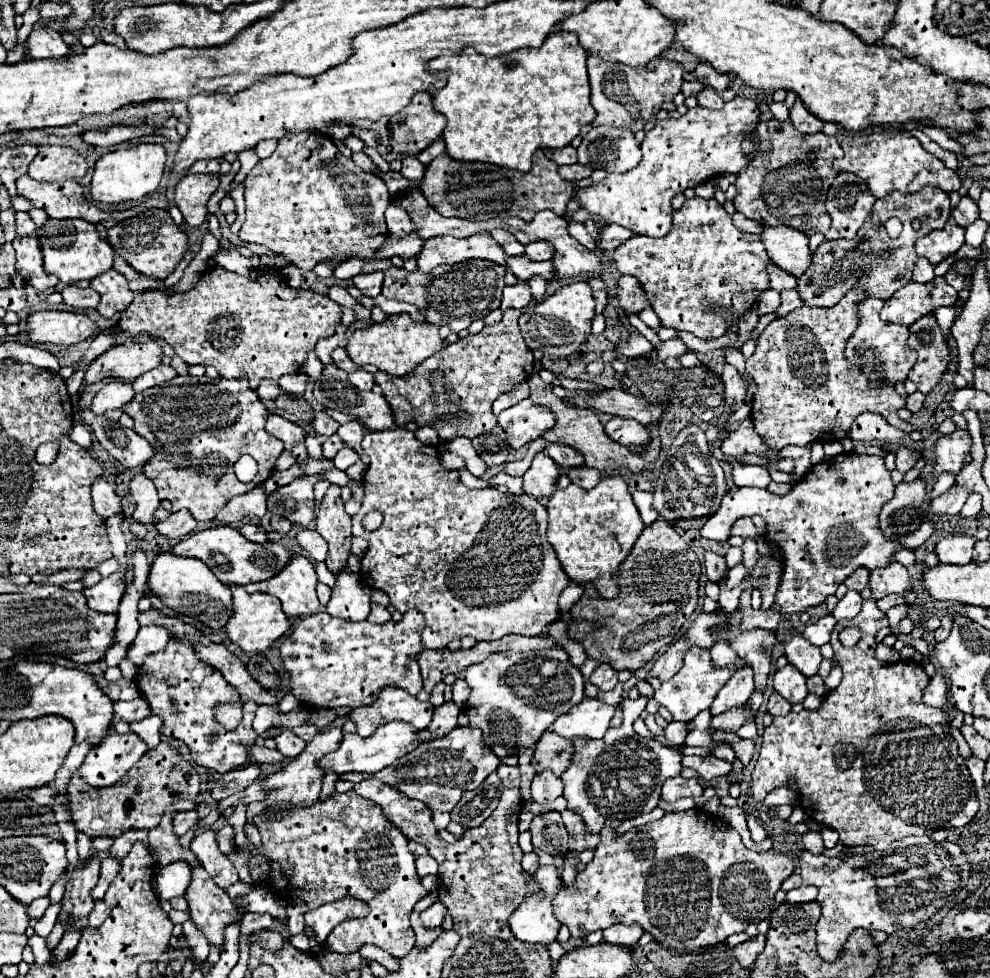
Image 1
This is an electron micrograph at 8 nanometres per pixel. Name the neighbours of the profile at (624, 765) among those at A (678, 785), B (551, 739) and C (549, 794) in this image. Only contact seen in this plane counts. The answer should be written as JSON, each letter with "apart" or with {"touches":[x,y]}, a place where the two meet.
{"A":{"touches":[665,780]},"B":{"touches":[570,758]},"C":{"touches":[562,785]}}

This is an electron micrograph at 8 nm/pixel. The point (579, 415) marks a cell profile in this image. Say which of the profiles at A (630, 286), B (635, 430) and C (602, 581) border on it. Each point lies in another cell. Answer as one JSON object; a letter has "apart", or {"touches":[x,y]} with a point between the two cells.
{"A":"apart","B":{"touches":[612,438]},"C":{"touches":[611,473]}}

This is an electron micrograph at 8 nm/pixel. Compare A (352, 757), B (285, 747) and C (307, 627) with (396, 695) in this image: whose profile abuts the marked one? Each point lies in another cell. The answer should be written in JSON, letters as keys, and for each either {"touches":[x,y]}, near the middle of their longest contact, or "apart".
{"A":{"touches":[404,722]},"B":"apart","C":{"touches":[393,686]}}

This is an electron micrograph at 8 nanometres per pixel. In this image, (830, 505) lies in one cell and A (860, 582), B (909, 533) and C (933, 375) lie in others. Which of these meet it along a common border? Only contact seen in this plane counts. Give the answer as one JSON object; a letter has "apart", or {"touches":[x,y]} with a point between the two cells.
{"A":{"touches":[855,569]},"B":{"touches":[878,522]},"C":"apart"}

